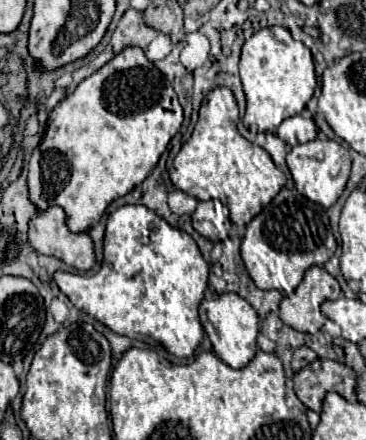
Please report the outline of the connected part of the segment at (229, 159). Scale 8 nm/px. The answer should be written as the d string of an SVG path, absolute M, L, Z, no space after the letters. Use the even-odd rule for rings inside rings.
M227 87L213 89L201 103L199 121L173 159L170 179L183 193L199 201L219 199L229 209L229 219L245 227L285 185L285 175L275 167L263 147L249 143L237 131L239 109Z

